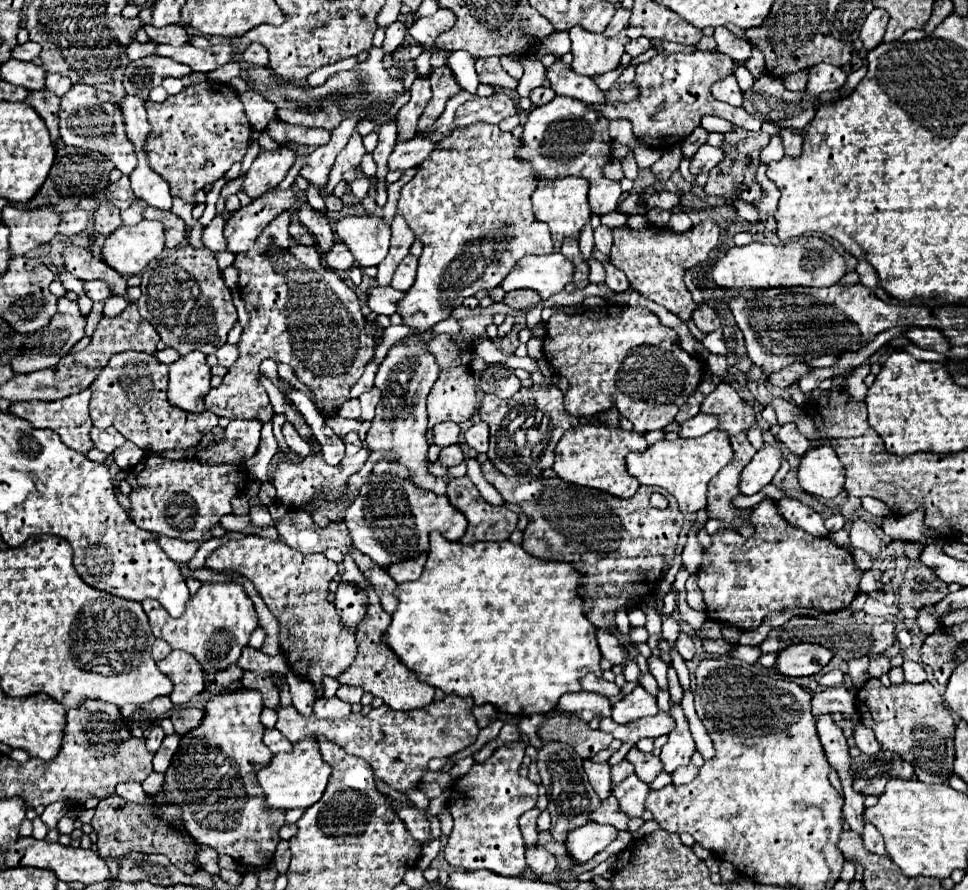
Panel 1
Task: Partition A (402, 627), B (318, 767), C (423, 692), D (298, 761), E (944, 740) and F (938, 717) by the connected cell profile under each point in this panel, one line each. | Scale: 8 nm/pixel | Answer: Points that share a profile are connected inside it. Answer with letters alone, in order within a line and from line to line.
A
B D
C
E F

